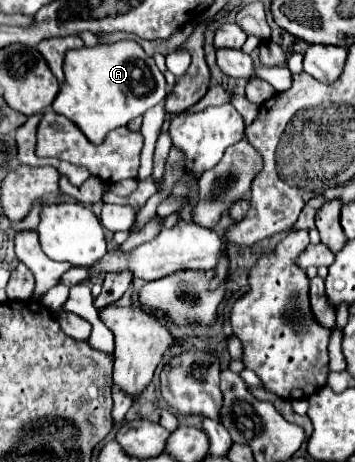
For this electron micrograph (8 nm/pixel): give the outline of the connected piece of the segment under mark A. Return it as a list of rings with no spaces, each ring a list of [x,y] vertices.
[[[117,41],[73,49],[65,55],[65,83],[53,101],[53,111],[71,119],[91,143],[103,143],[107,133],[141,117],[165,97],[165,77],[137,41]]]

